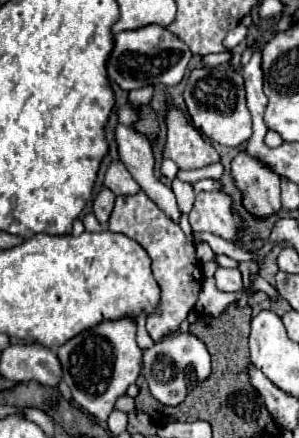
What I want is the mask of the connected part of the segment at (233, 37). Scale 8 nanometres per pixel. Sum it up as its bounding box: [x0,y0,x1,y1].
[222,24,248,50]

